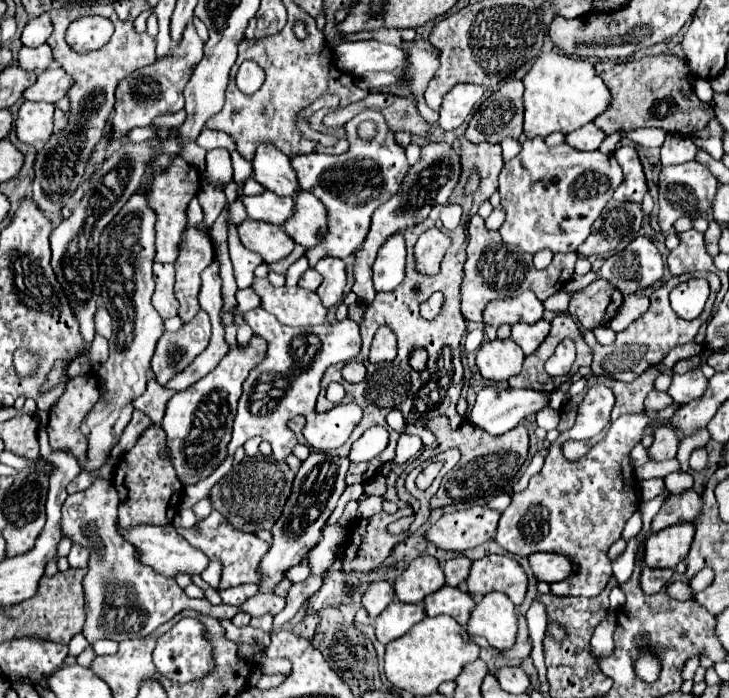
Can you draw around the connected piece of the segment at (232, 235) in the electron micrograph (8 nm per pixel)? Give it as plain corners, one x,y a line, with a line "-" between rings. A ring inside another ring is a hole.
228,226
228,244
230,244
230,258
234,264
234,278
238,288
248,288
254,280
254,268
262,262
262,258
256,252
250,252
242,246
238,240
236,226

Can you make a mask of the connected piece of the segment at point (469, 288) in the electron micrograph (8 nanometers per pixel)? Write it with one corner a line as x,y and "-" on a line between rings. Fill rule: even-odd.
472,216
468,222
468,260
464,264
464,280
462,280
462,314
466,320
482,322
482,310
488,302
506,296
520,296
526,290
532,290
540,300
546,300
554,292
562,290
564,284
574,274
574,262
578,254
554,254
552,262
544,270
536,270
532,264
532,254
522,252
518,246
504,246
500,232
490,232
484,226
482,216

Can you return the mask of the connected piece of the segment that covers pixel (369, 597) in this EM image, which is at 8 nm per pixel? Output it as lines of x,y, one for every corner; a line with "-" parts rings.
374,582
364,596
362,596
362,606
368,610
370,618
376,618
390,602
394,600
394,588
390,582

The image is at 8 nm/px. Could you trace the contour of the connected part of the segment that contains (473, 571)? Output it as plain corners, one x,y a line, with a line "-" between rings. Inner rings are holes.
490,554
472,564
466,578
466,588
474,600
498,590
518,606
526,596
526,572
514,558

